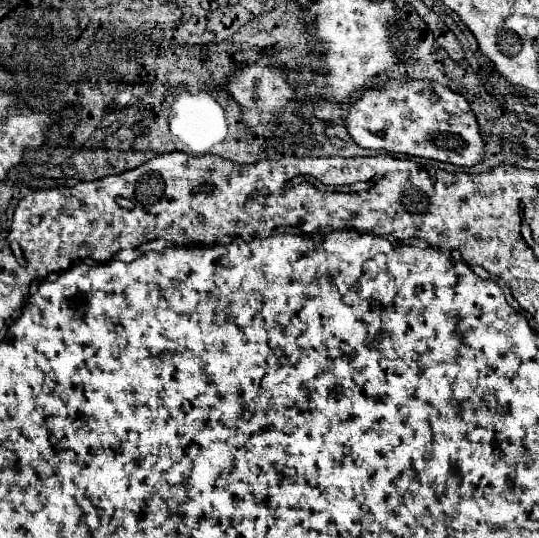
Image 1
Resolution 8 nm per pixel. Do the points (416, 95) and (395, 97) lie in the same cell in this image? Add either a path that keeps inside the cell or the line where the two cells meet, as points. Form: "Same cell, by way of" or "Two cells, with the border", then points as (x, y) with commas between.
Same cell, by way of (411, 95), (404, 91)

